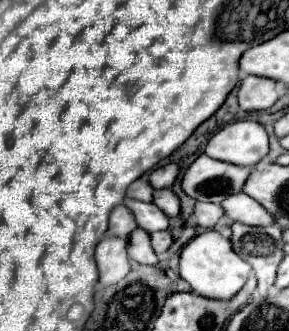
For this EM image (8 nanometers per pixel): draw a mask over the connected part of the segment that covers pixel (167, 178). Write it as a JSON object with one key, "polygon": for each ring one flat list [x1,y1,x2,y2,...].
{"polygon":[[166,164,162,168,152,170,148,174,148,182,152,184,154,190,158,190,158,188,170,188,174,184,176,176,178,176,178,166,176,164]]}

